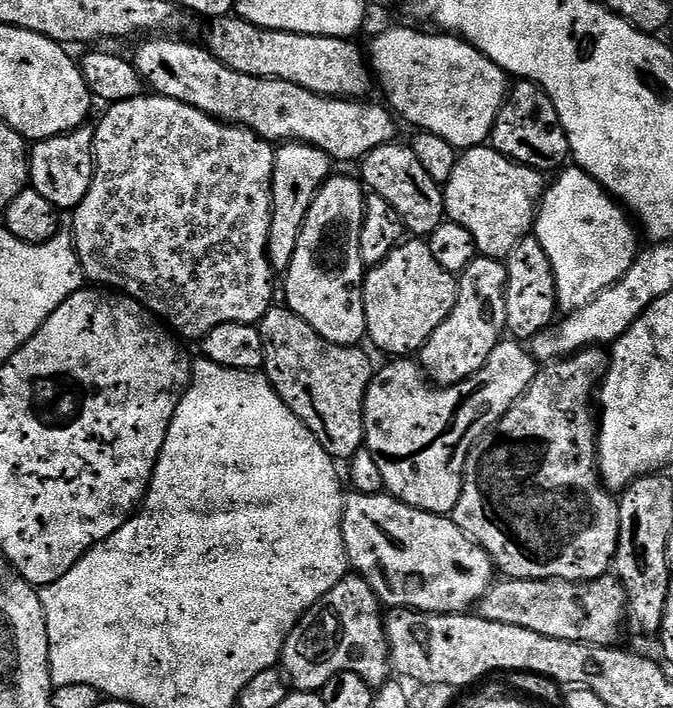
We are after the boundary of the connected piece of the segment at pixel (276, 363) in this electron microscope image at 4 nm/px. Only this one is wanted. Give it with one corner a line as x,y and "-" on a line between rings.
273,306
268,309
258,325
262,334
264,347
265,376
272,383
273,390
290,406
290,410
304,425
312,431
314,438
322,442
322,450
330,454
337,462
347,462
360,448
364,447
364,399
374,375
374,367
368,361
363,347
347,348
334,342
326,342
298,314
294,314
287,306

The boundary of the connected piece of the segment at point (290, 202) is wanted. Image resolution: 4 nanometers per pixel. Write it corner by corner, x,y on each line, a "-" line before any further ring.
284,142
276,148
272,175
272,221
268,239
268,261
277,273
287,273
294,258
294,250
298,250
298,234
306,222
306,214
318,190
333,172
333,160
314,146

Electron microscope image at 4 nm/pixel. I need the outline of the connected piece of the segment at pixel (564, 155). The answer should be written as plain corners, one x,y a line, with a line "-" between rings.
522,80
511,85
508,95
504,97
504,104
498,110
490,144
503,156
537,170
559,169
565,163
563,160
567,161
570,156
568,139
558,118
558,110
554,110
554,102
550,102
547,94
531,80

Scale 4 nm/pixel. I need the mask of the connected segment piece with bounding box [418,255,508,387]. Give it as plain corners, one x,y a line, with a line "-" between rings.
477,255
475,260
458,273
456,285
458,298
450,318
434,330
418,353
418,363
427,379
437,387
456,385
470,378
490,358
494,346
498,346
505,335
506,322
506,278
508,266
504,260

